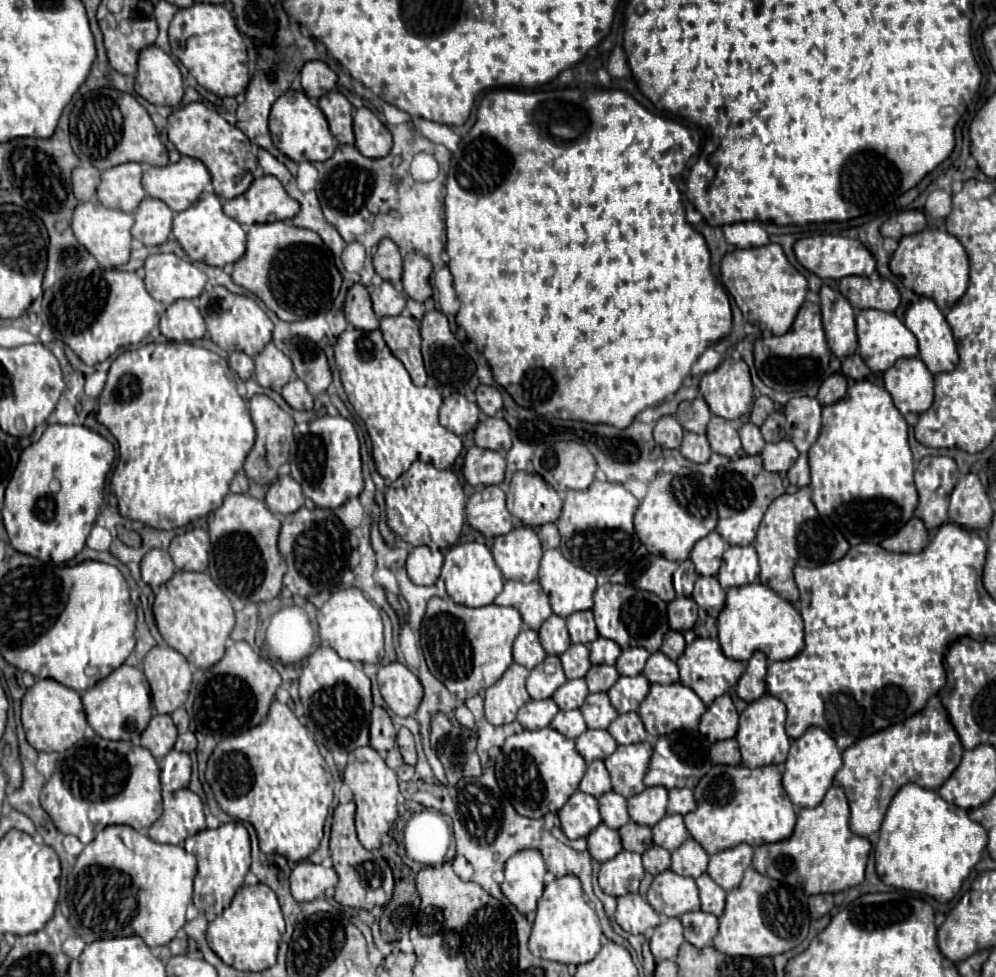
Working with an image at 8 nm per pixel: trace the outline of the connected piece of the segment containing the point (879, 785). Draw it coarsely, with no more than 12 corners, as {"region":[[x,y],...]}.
{"region":[[941,699],[843,751],[849,827],[907,783],[939,789],[963,745]]}

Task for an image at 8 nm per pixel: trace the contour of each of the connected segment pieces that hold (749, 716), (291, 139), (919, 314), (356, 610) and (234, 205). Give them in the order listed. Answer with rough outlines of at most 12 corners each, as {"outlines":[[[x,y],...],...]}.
{"outlines":[[[769,693],[741,713],[745,767],[783,763],[785,705]],[[289,89],[273,103],[275,147],[325,161],[337,141],[319,105]],[[933,299],[905,313],[933,375],[955,369],[957,345]],[[349,587],[317,611],[339,657],[381,663],[383,619]],[[277,177],[255,179],[223,211],[241,225],[293,219]]]}

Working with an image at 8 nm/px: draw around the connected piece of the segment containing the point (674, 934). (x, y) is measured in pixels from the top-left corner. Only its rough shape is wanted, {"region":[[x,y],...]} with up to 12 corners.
{"region":[[677,917],[655,927],[655,961],[675,959],[683,941]]}

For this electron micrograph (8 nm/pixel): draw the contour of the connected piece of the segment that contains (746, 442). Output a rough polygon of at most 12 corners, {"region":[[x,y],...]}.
{"region":[[745,423],[739,437],[745,453],[757,455],[765,447],[759,427]]}

